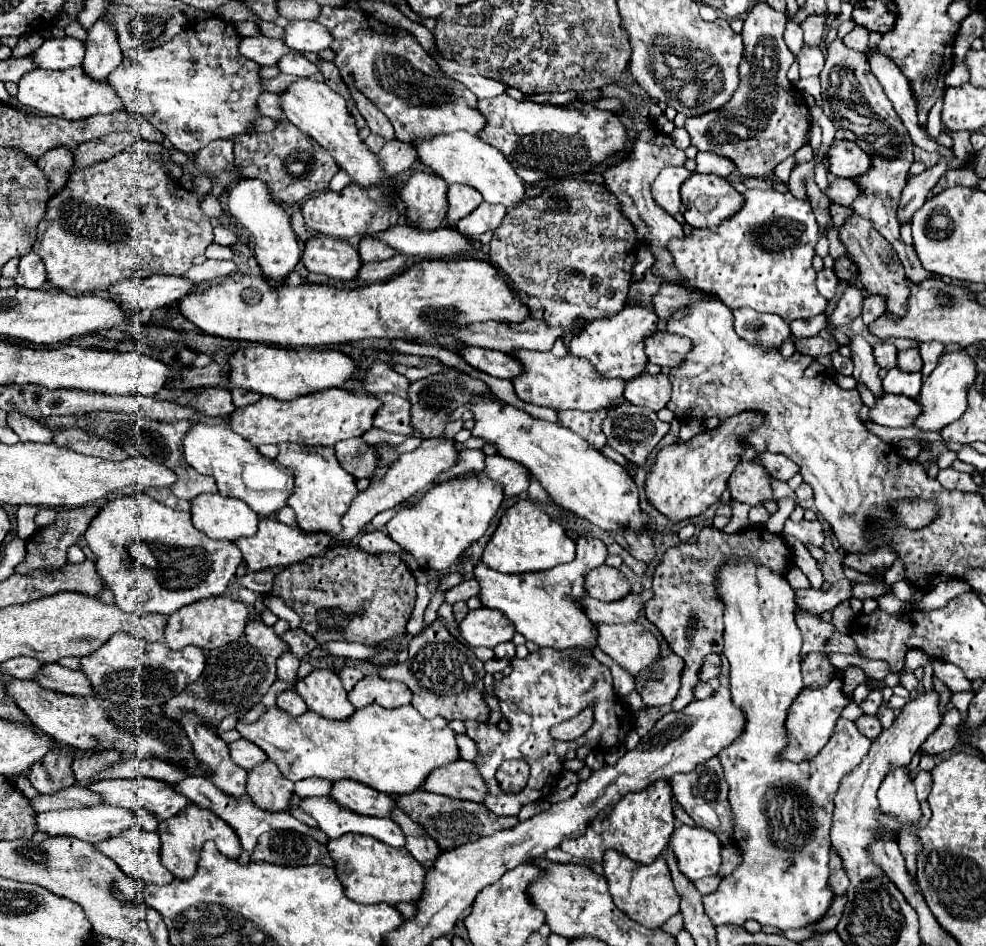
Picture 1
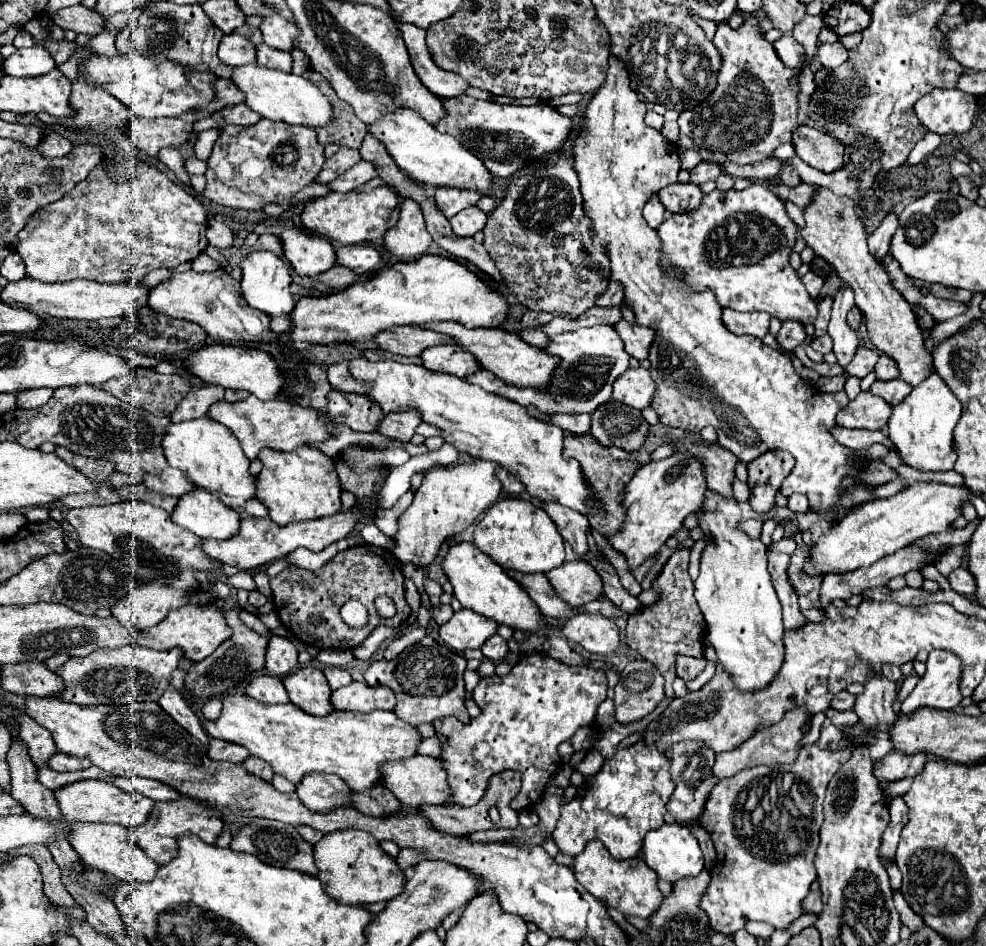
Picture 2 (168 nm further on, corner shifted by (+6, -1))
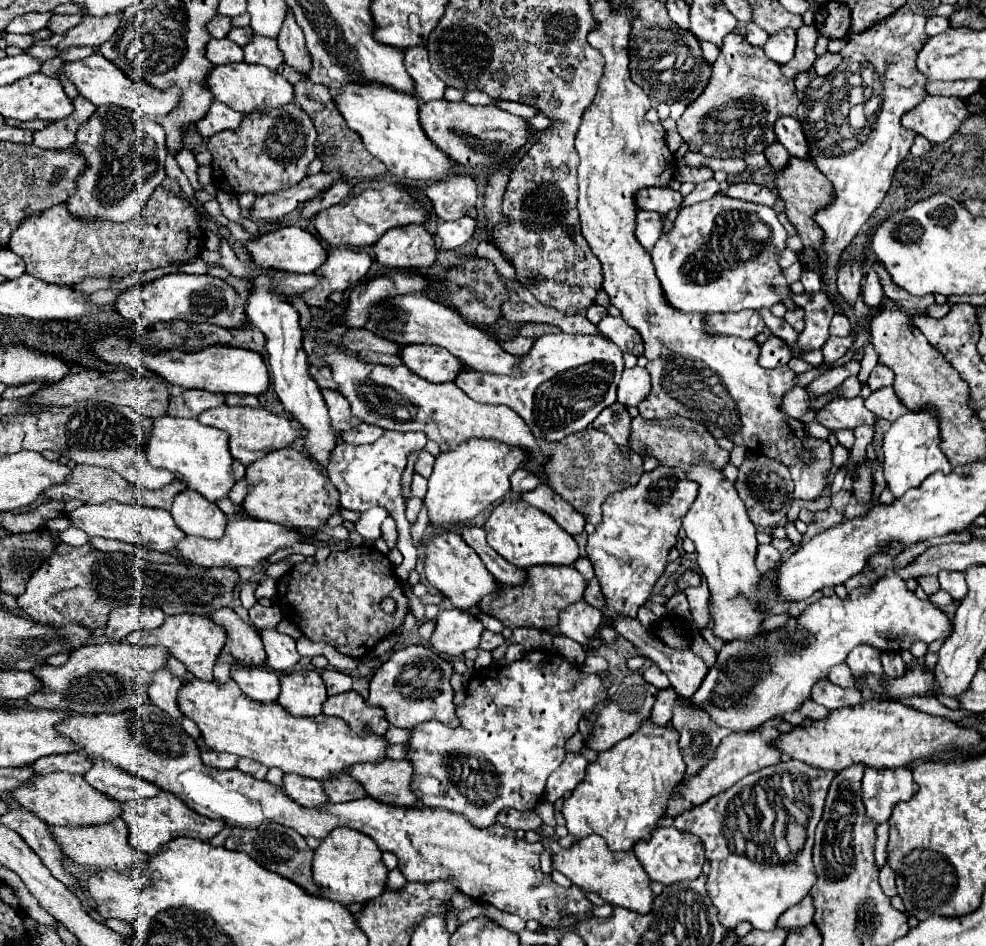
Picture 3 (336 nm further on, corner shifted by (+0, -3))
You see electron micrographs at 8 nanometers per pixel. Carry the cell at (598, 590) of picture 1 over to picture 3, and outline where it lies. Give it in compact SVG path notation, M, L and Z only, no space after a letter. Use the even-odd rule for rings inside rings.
M537 566L525 570L529 580L523 586L503 586L497 596L485 596L481 600L481 612L495 616L501 620L505 628L519 628L519 626L531 626L531 628L543 628L553 630L559 624L559 614L569 604L581 602L585 592L585 578L573 568L573 566Z

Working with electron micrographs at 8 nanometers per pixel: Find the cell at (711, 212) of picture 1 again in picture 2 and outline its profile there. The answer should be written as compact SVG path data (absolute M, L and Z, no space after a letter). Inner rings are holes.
M671 184L657 192L659 202L665 206L665 210L677 214L683 210L693 210L693 206L699 206L699 200L703 198L703 192L695 184Z

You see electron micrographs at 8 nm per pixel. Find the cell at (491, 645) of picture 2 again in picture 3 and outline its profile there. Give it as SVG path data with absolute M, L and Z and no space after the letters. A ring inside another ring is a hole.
M485 630L483 636L481 636L481 644L479 644L479 650L487 650L487 652L493 652L497 646L505 644L505 638L501 634L495 634L491 630Z

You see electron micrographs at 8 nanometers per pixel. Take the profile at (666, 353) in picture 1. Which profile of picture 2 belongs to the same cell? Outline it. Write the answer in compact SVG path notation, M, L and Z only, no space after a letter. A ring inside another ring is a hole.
M617 320L613 324L613 328L617 330L619 338L623 340L625 352L637 360L645 360L647 358L647 350L651 346L651 338L653 338L653 330L639 326L635 322L627 322L627 320Z

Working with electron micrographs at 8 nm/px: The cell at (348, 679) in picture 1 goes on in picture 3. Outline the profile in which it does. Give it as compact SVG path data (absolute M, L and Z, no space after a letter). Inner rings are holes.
M325 668L325 670L321 670L321 678L325 680L325 686L327 686L327 694L329 694L329 696L347 692L347 690L351 690L351 686L353 686L351 676L345 674L345 672L339 672L339 670L335 670L335 668Z

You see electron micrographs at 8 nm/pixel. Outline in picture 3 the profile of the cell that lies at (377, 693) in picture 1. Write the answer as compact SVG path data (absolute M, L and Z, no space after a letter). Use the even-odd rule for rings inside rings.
M355 690L329 696L323 704L323 714L343 718L359 736L385 734L389 728L389 722L385 720L385 710L369 706L363 700L363 696L357 694Z

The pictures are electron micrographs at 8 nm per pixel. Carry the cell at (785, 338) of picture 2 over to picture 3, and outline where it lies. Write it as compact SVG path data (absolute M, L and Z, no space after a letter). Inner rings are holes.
M769 336L769 340L761 346L759 364L763 368L777 368L777 366L787 364L791 358L793 358L793 352L785 344L785 340L781 340L777 336Z

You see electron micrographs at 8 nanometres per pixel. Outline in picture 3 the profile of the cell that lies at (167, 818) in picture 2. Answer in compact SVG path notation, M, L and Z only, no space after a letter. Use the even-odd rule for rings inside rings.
M163 790L155 798L123 802L121 818L127 822L129 842L137 850L145 852L147 856L155 856L165 842L169 842L169 840L173 840L177 836L195 836L199 840L211 840L213 836L217 836L225 828L225 822L209 820L209 818L197 814L181 798L177 798L177 796L169 794L169 792L163 792Z

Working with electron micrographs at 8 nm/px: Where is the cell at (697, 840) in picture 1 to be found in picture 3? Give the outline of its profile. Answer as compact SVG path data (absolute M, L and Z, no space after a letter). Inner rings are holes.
M673 826L657 828L657 832L651 834L651 840L649 842L637 842L633 852L639 858L639 862L643 864L649 878L655 882L661 882L665 886L675 884L675 882L683 882L683 880L699 878L703 862L705 862L705 850L703 850L701 838L697 838L689 832L681 832Z

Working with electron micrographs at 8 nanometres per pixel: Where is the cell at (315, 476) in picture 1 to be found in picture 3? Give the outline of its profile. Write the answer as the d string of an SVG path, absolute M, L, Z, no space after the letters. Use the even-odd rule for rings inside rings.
M293 448L273 450L247 468L249 494L243 500L243 510L257 520L277 522L289 528L317 530L335 512L339 512L339 492L329 480L327 468Z

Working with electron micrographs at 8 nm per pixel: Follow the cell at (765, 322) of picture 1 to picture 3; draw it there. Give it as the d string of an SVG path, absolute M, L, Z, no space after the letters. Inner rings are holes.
M757 310L745 312L719 312L707 316L707 332L727 334L739 338L755 338L765 330L765 322Z

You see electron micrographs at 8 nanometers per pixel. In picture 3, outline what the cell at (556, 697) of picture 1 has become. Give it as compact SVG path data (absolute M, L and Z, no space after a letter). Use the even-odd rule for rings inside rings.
M531 650L523 656L523 660L513 662L507 668L485 668L485 670L477 670L473 674L473 678L469 680L467 688L467 698L463 702L463 706L457 708L457 716L461 720L459 728L449 728L447 724L441 724L439 720L431 720L425 724L417 724L417 728L413 728L411 740L409 740L409 760L415 768L413 774L413 790L417 792L417 796L421 796L421 802L429 808L443 808L449 810L453 814L461 814L465 818L469 818L469 822L477 828L487 828L495 822L495 816L503 810L503 808L515 808L515 810L533 810L541 800L543 800L543 790L545 790L545 782L549 778L551 772L555 772L561 762L565 760L565 742L579 730L579 720L583 714L593 712L593 708L597 704L601 704L607 698L607 688L603 686L603 680L599 674L585 674L583 670L579 670L575 664L569 664L567 658L563 658L557 652L543 652L543 650Z

